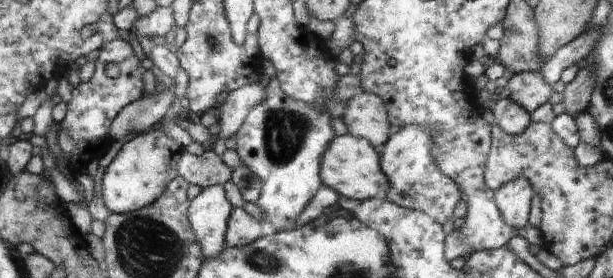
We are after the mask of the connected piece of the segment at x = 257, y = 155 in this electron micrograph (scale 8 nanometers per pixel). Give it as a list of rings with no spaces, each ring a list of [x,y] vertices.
[[[278,75],[266,81],[266,87],[268,97],[250,111],[246,123],[236,133],[236,151],[242,165],[248,165],[260,177],[262,197],[258,207],[266,217],[264,221],[272,225],[272,231],[280,233],[290,231],[298,223],[300,213],[308,209],[308,205],[324,187],[324,155],[336,141],[336,135],[332,129],[334,117],[284,93]]]

